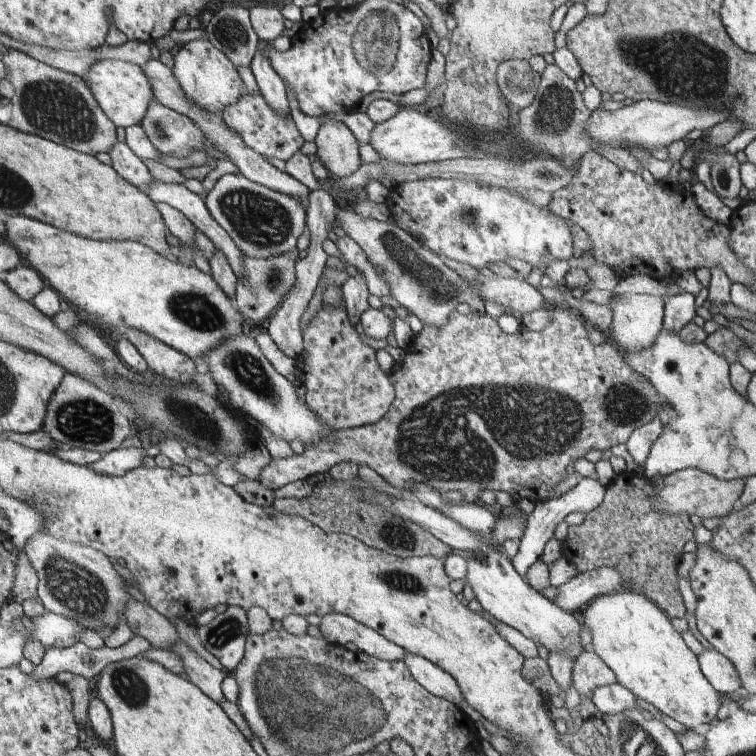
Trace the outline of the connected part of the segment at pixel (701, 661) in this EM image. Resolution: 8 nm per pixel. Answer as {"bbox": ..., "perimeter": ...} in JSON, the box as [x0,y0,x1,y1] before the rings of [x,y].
{"bbox":[697,649,741,697],"perimeter":[[[704,649],[697,658],[700,670],[722,697],[731,695],[741,687],[740,676],[734,664],[716,649]]]}

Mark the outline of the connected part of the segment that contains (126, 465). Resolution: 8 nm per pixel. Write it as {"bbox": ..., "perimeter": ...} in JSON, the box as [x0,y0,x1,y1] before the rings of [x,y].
{"bbox":[88,447,149,476],"perimeter":[[[142,447],[121,448],[120,450],[112,450],[105,453],[98,462],[90,464],[88,468],[102,474],[110,474],[112,476],[120,476],[126,474],[129,470],[144,465],[143,459],[149,456],[149,452]]]}

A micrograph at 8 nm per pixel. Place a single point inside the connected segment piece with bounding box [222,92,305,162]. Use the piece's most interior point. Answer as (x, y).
(261, 129)

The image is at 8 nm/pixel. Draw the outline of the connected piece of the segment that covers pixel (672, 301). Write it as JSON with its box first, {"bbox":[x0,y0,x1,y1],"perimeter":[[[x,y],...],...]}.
{"bbox":[663,293,696,335],"perimeter":[[[691,293],[672,295],[664,306],[663,329],[682,335],[696,316],[695,296]]]}

